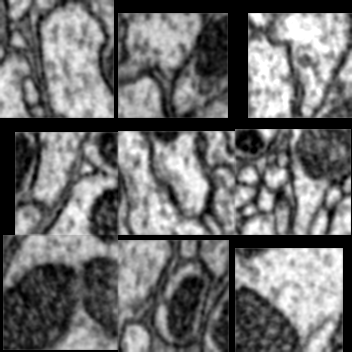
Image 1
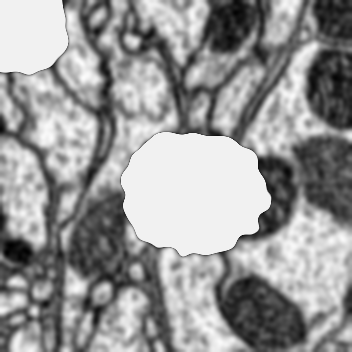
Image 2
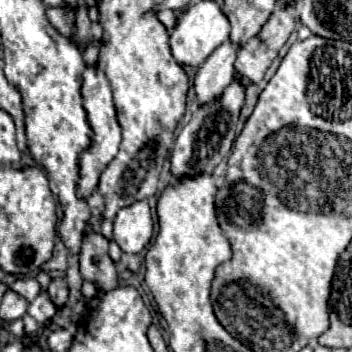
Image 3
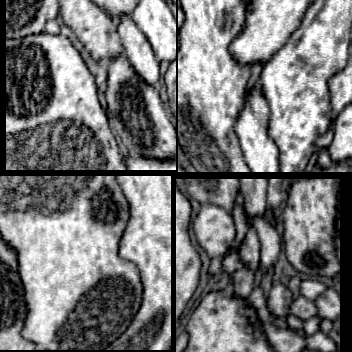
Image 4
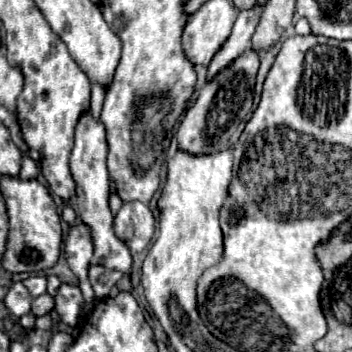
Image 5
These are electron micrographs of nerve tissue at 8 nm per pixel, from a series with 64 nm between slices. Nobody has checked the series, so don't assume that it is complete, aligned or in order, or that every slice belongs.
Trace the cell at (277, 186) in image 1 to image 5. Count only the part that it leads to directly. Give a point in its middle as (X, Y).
(42, 306)

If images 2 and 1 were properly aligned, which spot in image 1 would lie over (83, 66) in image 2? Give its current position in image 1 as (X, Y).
(200, 197)

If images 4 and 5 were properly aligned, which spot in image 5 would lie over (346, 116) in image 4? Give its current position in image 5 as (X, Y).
(1, 125)

